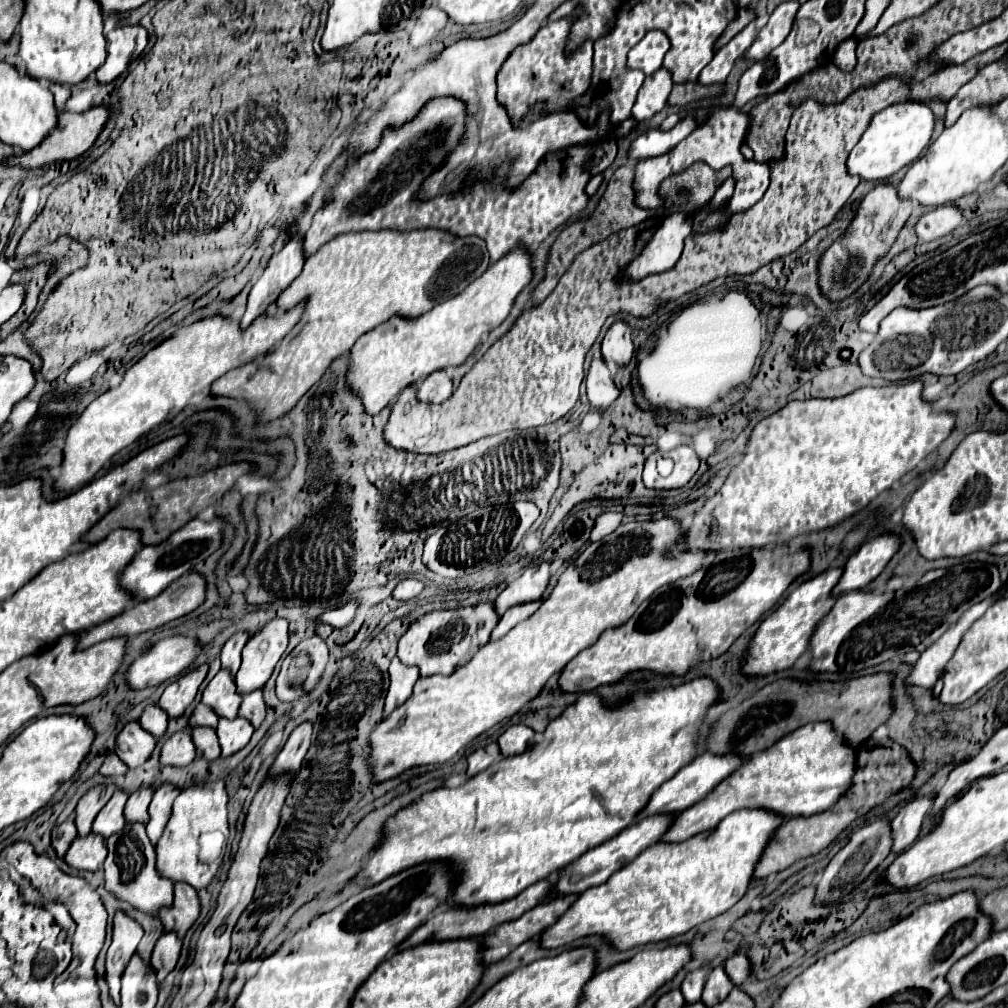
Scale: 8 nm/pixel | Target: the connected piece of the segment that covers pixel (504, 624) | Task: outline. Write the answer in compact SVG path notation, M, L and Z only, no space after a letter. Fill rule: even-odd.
M532 601L532 603L520 603L520 605L510 607L510 609L500 617L500 621L498 621L498 625L494 627L490 639L496 641L496 639L504 637L512 627L516 627L520 621L528 619L540 605L542 605L542 601Z

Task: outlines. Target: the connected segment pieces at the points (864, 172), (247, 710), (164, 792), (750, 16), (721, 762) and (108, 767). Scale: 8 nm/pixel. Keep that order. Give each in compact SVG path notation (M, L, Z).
M916 101L894 103L872 117L868 129L864 131L856 147L850 151L846 169L850 175L858 175L860 179L866 181L888 179L890 175L894 175L896 171L900 171L902 167L910 165L920 157L920 153L930 141L932 129L934 129L934 115L930 107Z
M262 689L248 693L240 705L238 717L244 717L250 723L254 723L254 727L260 727L260 723L264 721L264 715L266 715L266 705L262 699Z
M162 783L160 787L156 787L152 803L150 803L150 823L146 825L146 831L150 835L150 841L156 845L158 837L162 835L168 819L170 819L170 811L172 811L172 803L178 797L180 789L170 785L170 783Z
M752 7L742 8L738 11L738 15L736 15L736 19L730 23L730 27L726 27L726 31L720 35L720 39L716 41L716 45L714 45L714 53L718 53L732 37L736 37L748 23L752 23L754 19L756 19L756 13L754 12Z
M702 753L694 759L694 763L684 765L672 779L668 779L662 787L658 787L654 791L654 795L650 797L650 801L646 803L646 807L640 811L638 819L650 817L650 815L658 815L658 813L682 813L684 809L688 809L690 805L698 803L700 799L704 799L714 785L718 785L718 781L726 779L732 771L736 771L742 765L742 759L738 755L710 755L710 753Z
M110 753L110 755L104 759L102 767L100 767L100 773L106 775L106 777L112 777L112 775L124 775L126 771L128 771L126 763L122 763L122 761L118 759L116 753Z

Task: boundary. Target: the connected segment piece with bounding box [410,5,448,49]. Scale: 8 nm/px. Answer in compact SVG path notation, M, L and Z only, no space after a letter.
M432 5L426 11L422 11L422 15L418 17L412 33L410 33L410 45L414 49L426 45L428 41L432 41L434 35L438 35L444 27L446 27L448 19Z

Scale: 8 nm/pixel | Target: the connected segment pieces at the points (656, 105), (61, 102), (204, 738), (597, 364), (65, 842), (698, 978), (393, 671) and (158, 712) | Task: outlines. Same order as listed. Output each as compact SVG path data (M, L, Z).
M660 69L654 75L650 75L650 79L646 79L646 83L640 87L632 108L632 116L636 121L650 119L658 111L662 111L672 91L672 85L672 77L666 69Z
M50 83L49 89L54 96L54 103L58 110L63 111L66 101L71 96L70 87L59 83Z
M190 727L192 741L196 745L196 755L208 761L214 761L220 757L218 737L214 735L214 729L210 727Z
M594 355L590 369L588 369L588 375L586 375L588 399L592 405L600 405L606 409L608 405L612 405L618 399L620 391L612 381L614 371L616 371L614 365L606 363L600 355Z
M72 815L64 823L60 823L52 829L52 847L56 849L56 855L60 859L66 855L66 849L70 847L70 839L74 839L74 835L78 835L78 833L76 833Z
M706 967L686 973L686 977L684 977L682 985L680 985L680 991L682 991L682 995L684 995L686 1001L696 1003L696 1001L700 999L700 995L702 995L702 987L704 987L704 981L706 981L706 973L708 973Z
M398 657L392 659L388 673L390 673L390 687L388 687L388 695L386 695L386 707L384 707L386 713L390 713L394 707L404 703L412 695L412 687L416 683L416 679L420 677L418 667L404 665L404 663L400 663Z
M148 705L148 707L144 709L144 713L142 713L142 717L138 719L138 723L140 723L146 731L150 731L154 737L160 737L160 735L164 735L164 731L166 731L168 715L166 715L166 711L162 711L158 705Z

